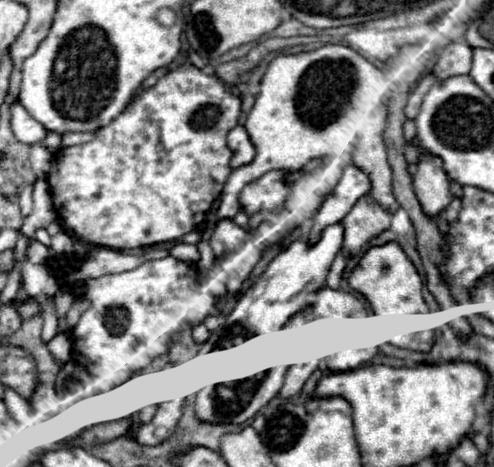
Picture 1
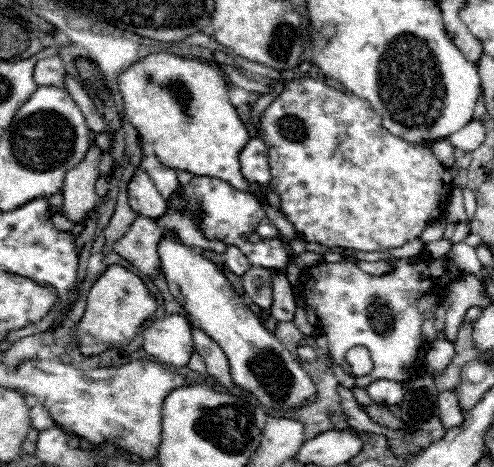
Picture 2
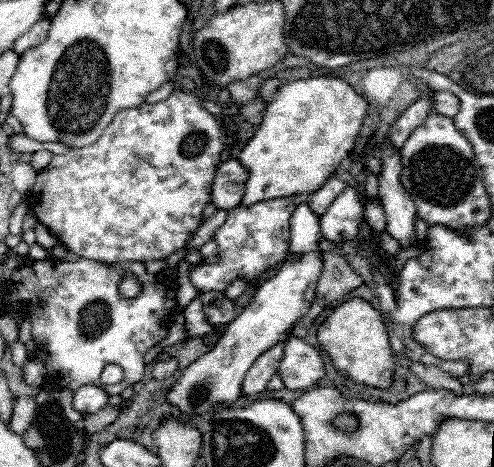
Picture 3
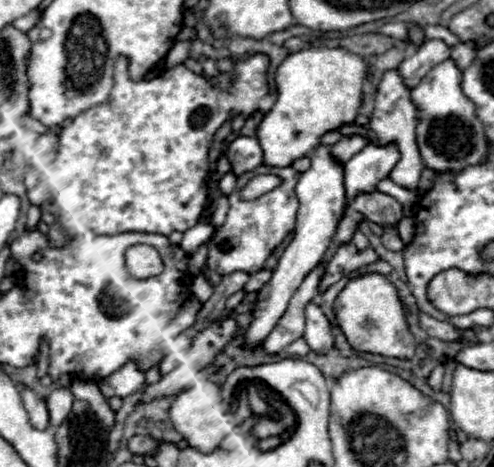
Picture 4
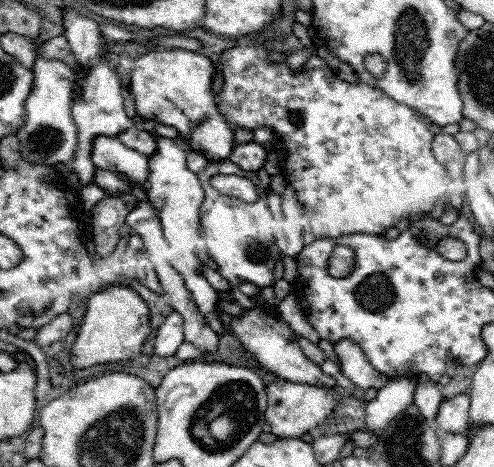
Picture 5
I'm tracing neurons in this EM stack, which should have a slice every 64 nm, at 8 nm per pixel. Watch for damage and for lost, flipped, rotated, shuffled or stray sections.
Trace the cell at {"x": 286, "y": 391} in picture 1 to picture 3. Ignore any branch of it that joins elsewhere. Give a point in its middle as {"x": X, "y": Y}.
{"x": 259, "y": 374}

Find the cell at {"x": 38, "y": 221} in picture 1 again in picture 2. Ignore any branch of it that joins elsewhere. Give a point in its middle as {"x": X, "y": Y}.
{"x": 454, "y": 214}

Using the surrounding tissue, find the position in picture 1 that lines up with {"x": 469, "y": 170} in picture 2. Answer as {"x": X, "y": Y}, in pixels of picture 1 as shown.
{"x": 28, "y": 161}

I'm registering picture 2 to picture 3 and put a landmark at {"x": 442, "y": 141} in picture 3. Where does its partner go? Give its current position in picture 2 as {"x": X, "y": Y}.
{"x": 44, "y": 106}

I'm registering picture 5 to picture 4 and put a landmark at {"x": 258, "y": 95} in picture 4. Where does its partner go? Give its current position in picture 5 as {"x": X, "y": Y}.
{"x": 238, "y": 97}

